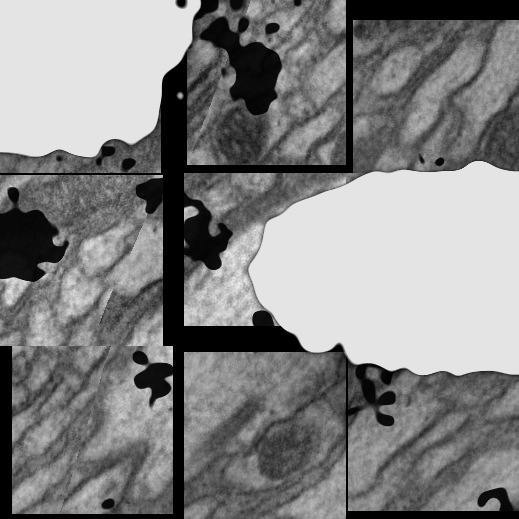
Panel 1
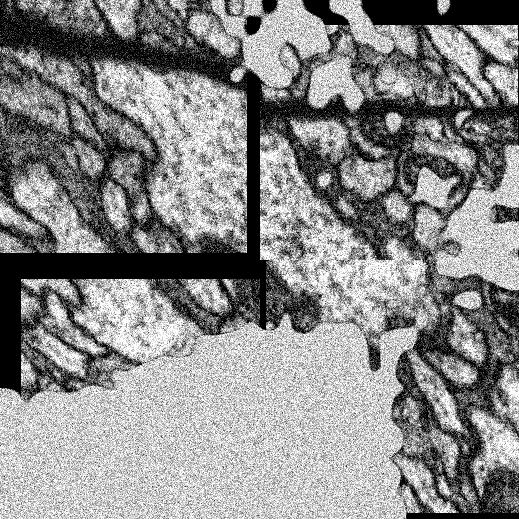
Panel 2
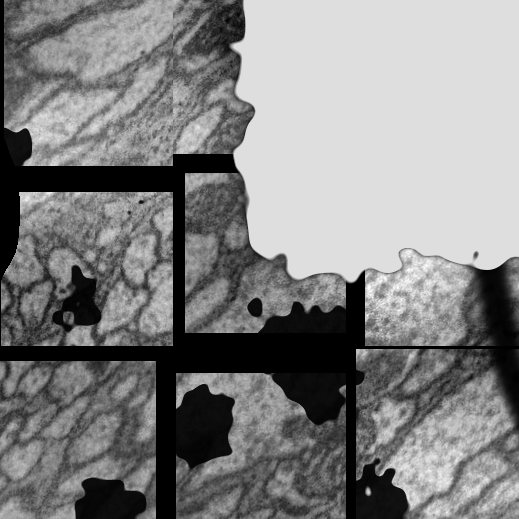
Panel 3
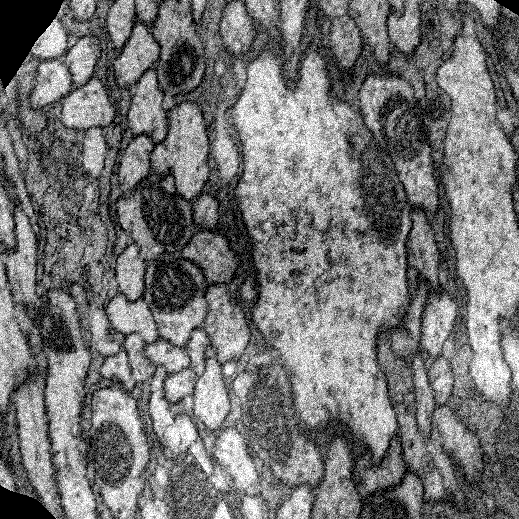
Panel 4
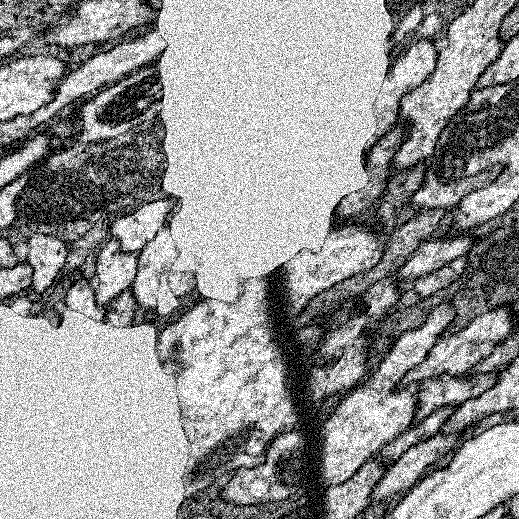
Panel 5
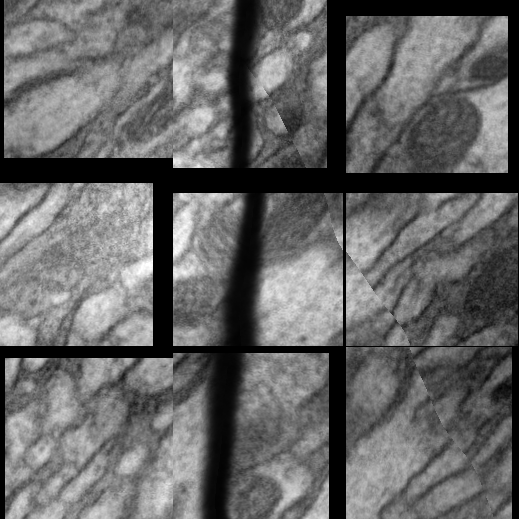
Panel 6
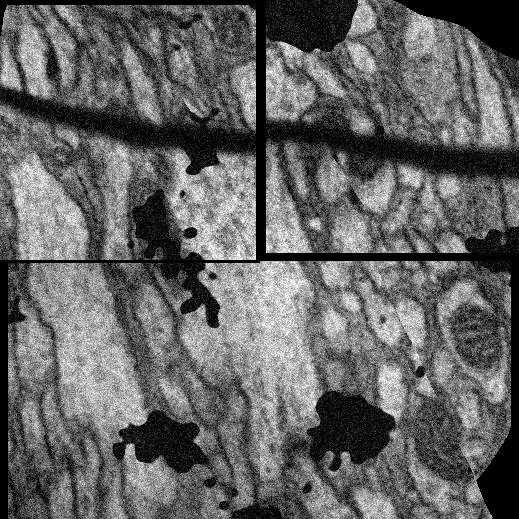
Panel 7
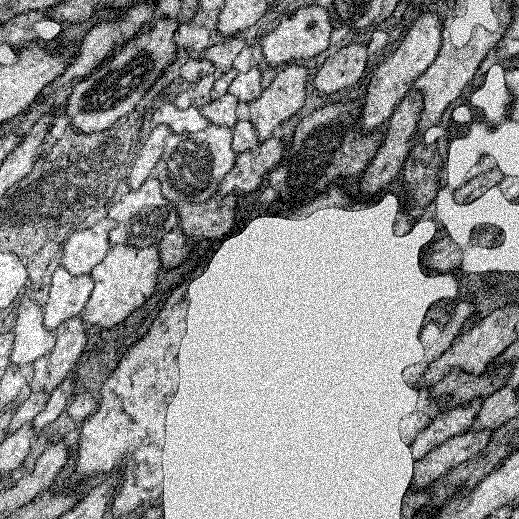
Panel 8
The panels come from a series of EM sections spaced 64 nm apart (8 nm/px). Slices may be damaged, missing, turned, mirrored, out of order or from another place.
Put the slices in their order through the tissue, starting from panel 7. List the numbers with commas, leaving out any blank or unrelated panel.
7, 2, 4, 3, 6, 8, 1, 5

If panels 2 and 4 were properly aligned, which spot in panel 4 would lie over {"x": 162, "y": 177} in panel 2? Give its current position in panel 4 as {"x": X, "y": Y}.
{"x": 388, "y": 332}

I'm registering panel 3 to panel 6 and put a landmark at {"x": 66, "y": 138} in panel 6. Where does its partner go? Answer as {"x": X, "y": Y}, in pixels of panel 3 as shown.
{"x": 114, "y": 71}

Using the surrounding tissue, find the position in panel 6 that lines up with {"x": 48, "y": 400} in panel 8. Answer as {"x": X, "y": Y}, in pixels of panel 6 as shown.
{"x": 90, "y": 460}

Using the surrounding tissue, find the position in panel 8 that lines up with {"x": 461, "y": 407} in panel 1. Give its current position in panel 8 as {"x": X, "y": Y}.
{"x": 440, "y": 423}

